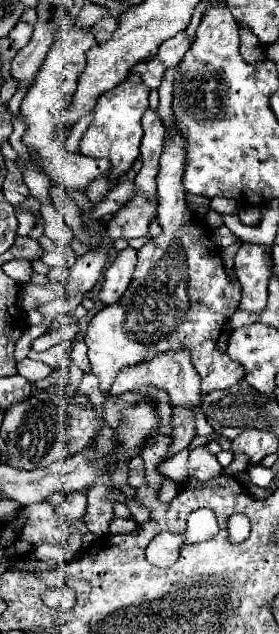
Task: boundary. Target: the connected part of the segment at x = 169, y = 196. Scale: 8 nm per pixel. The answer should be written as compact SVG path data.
M179 130L173 138L165 140L159 162L157 222L161 234L139 250L133 280L121 300L113 306L105 306L89 322L85 344L89 346L91 372L101 380L101 390L109 392L123 366L133 366L167 350L189 348L191 362L203 378L203 392L225 390L243 378L243 366L217 350L217 338L223 324L229 322L239 306L241 288L227 280L221 248L211 242L211 234L201 226L205 222L195 220L185 204L181 182L185 148Z

